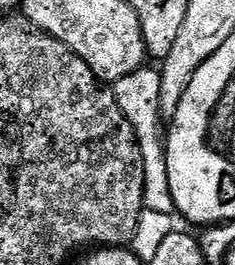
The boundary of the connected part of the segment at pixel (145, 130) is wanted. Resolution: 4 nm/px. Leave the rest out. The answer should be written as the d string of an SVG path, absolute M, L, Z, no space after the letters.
M142 66L131 74L120 76L112 85L111 91L119 102L119 110L127 114L127 122L137 135L139 150L143 158L143 174L145 175L145 208L165 216L174 211L169 179L167 178L167 162L163 143L163 117L161 114L161 74L156 67Z

